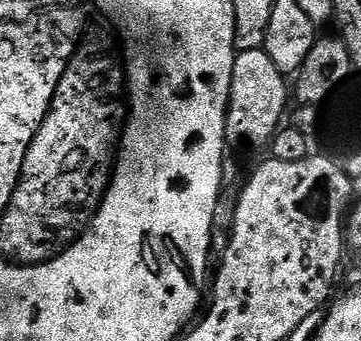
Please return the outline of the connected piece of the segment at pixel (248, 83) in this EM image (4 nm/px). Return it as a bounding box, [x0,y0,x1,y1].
[225,48,291,152]

